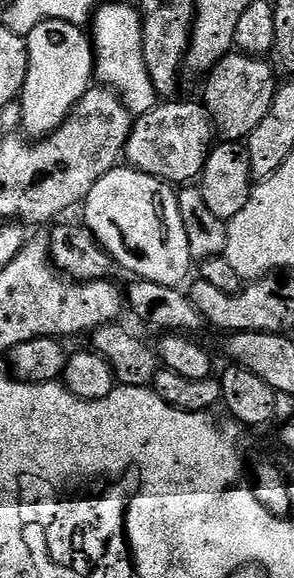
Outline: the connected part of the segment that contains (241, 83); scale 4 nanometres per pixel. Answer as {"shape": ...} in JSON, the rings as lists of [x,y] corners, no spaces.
{"shape":[[[231,50],[211,72],[205,73],[206,89],[201,99],[206,113],[214,123],[214,131],[223,141],[242,142],[260,126],[260,122],[272,107],[276,87],[274,69],[265,59],[250,56],[247,52]]]}

